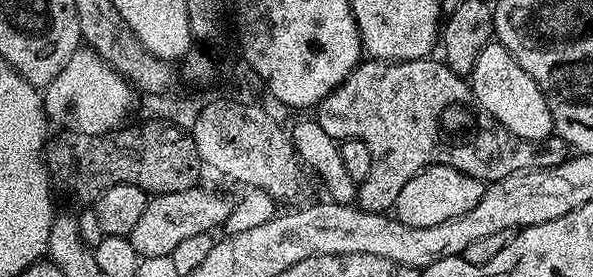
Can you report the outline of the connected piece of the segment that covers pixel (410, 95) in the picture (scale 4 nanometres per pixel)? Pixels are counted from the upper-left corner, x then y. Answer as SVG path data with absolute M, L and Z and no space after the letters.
M434 56L421 58L420 60L408 60L407 62L385 62L379 58L363 60L358 63L357 68L354 69L333 92L328 96L324 96L324 100L318 103L316 107L316 114L323 128L326 129L329 136L332 136L335 140L359 138L360 140L364 140L364 144L368 144L368 152L372 152L372 172L368 172L366 179L357 183L356 202L362 209L368 212L376 212L377 214L393 211L394 205L396 204L396 196L400 196L404 184L408 184L408 180L412 180L412 176L416 176L421 170L427 170L430 166L451 166L459 170L462 174L467 174L476 180L480 180L484 184L489 184L496 180L504 180L504 176L512 176L512 172L543 170L544 168L552 168L556 164L564 164L566 159L571 157L572 154L572 147L560 137L551 136L544 139L542 142L533 142L532 140L517 138L512 132L508 132L508 128L504 128L504 124L500 124L496 121L492 115L479 104L474 95L474 88L470 85L469 81L467 81L463 75L452 72L452 68L448 68L445 61L439 60Z

